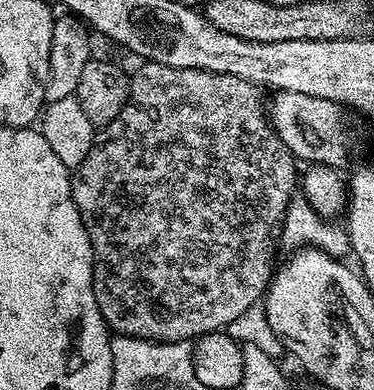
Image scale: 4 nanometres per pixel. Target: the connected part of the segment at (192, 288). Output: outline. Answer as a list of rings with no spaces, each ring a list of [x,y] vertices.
[[[154,62],[140,65],[136,72],[130,73],[131,89],[121,114],[98,129],[89,154],[85,154],[85,162],[74,169],[71,176],[71,203],[79,211],[79,222],[87,231],[89,254],[93,258],[95,306],[103,316],[104,325],[112,333],[121,336],[160,340],[162,344],[194,341],[210,332],[225,330],[245,310],[264,299],[276,267],[275,248],[280,247],[286,208],[297,192],[297,161],[271,127],[265,111],[265,96],[263,100],[265,92],[258,84],[233,74],[217,74],[200,68],[178,68]]]

